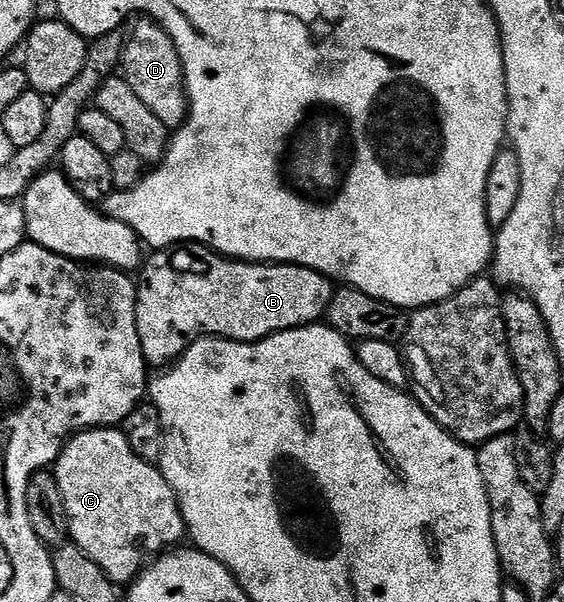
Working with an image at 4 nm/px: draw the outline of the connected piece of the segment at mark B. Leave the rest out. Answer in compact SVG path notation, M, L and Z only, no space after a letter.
M174 244L152 253L153 257L146 259L139 268L136 277L137 305L135 306L135 318L139 330L139 342L143 346L146 365L153 370L161 370L172 365L180 358L189 347L197 340L206 338L220 338L223 340L237 340L240 344L255 344L258 340L274 336L277 332L286 332L292 328L305 328L308 324L316 324L324 317L325 311L331 306L331 298L335 291L334 281L322 272L316 272L310 268L304 268L298 264L274 264L272 262L254 262L251 260L232 260L229 256L223 256L220 252L206 248L203 244Z

